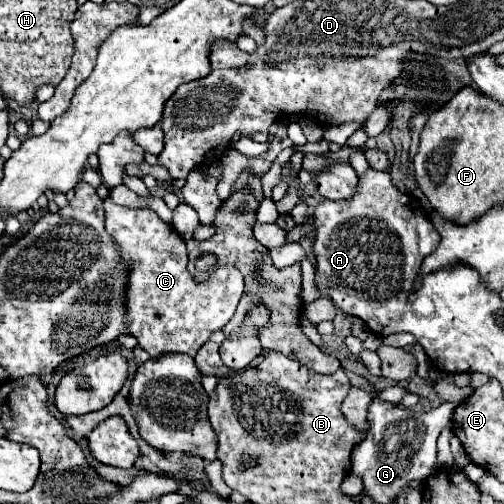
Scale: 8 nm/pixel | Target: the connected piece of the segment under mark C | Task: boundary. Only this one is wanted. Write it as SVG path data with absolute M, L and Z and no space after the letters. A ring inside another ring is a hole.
M110 197L104 201L104 213L106 213L106 233L116 241L118 253L120 253L120 263L126 269L126 287L124 287L124 319L128 323L128 331L132 337L138 339L138 345L150 353L150 357L160 357L162 353L186 353L194 357L198 349L208 341L208 337L224 329L226 323L232 319L236 305L242 297L244 291L244 281L242 273L232 267L218 267L210 281L206 283L194 283L190 277L186 263L186 245L174 233L174 227L164 223L152 209L140 207L140 209L128 209L128 207L118 207L110 201Z

